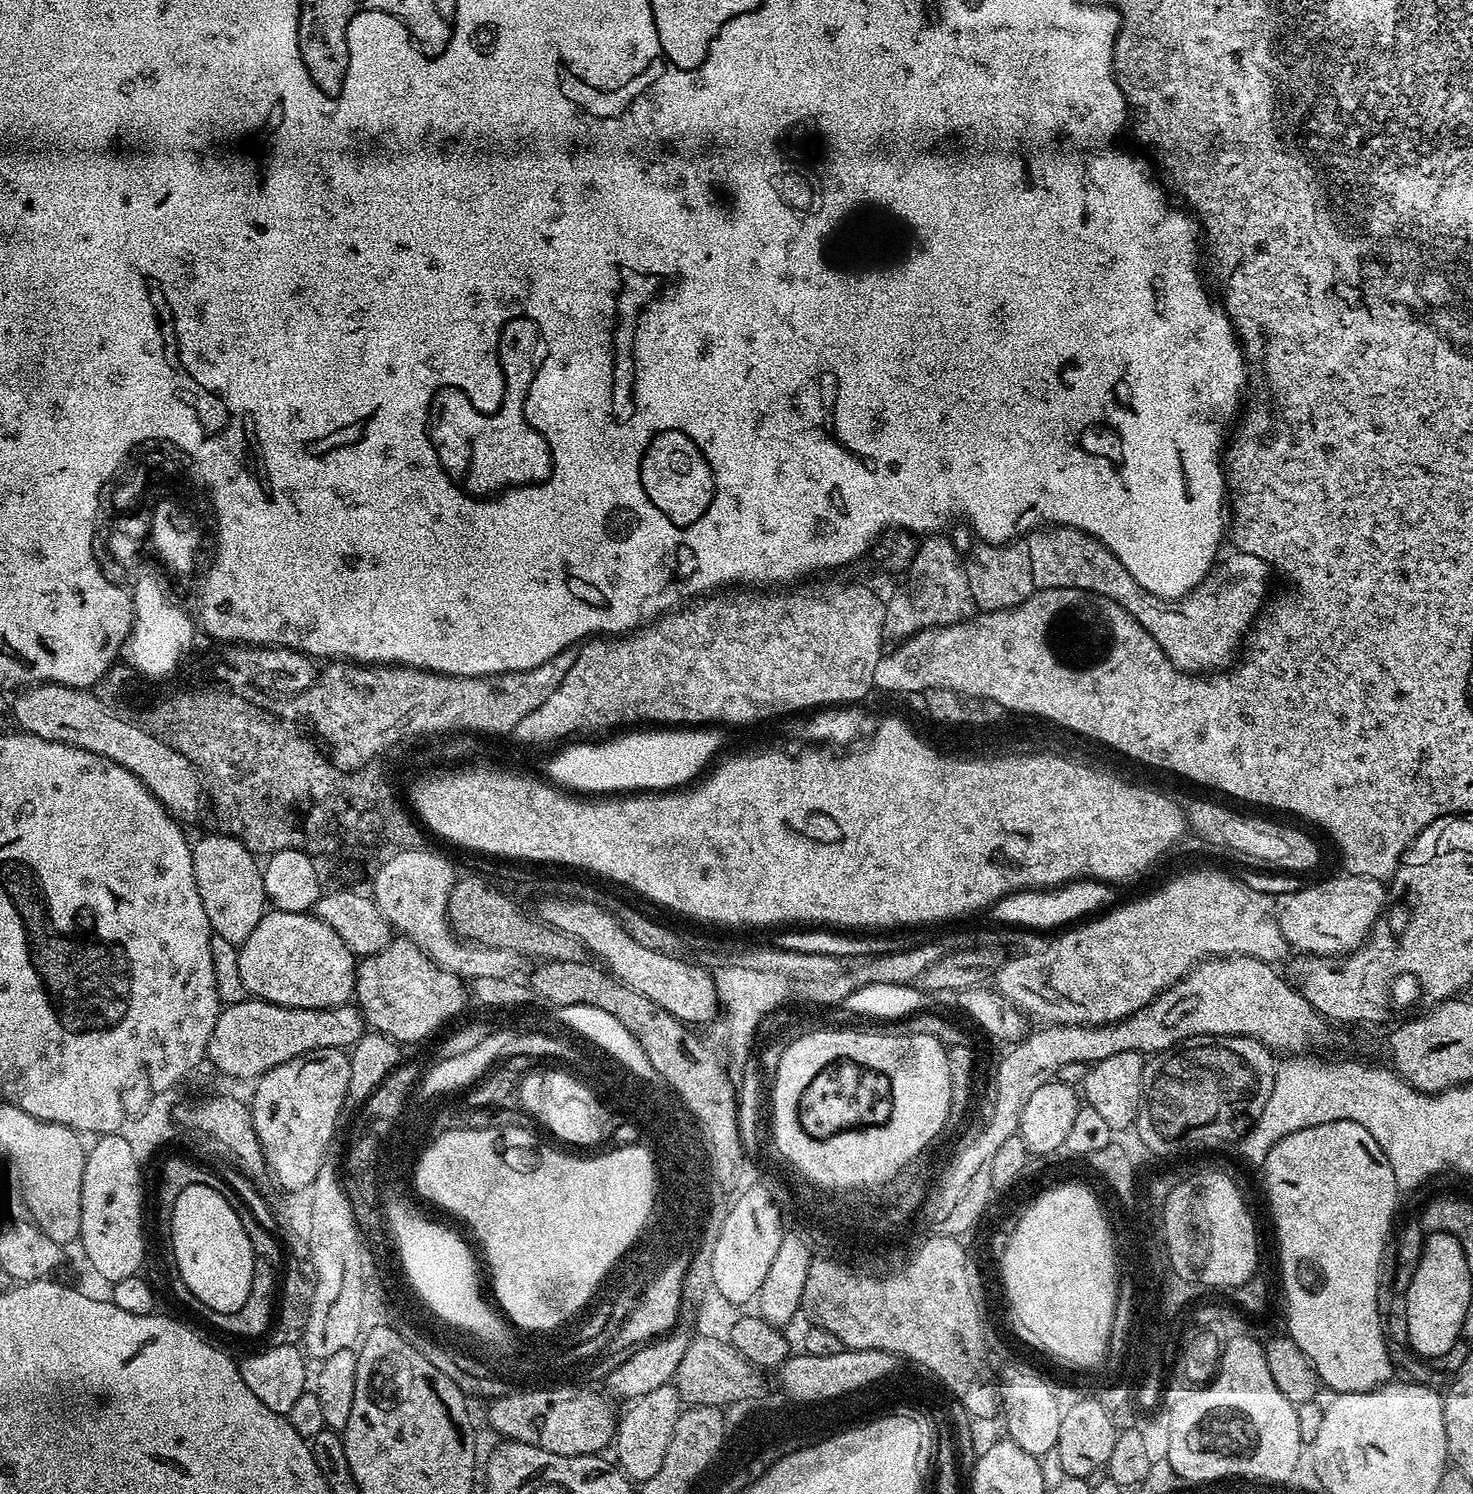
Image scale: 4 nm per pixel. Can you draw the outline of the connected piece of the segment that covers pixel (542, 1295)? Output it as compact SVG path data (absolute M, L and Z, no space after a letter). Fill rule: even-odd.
M525 1126L523 1128L506 1128L506 1129L454 1129L449 1132L441 1132L435 1137L435 1140L427 1145L419 1153L418 1162L418 1182L424 1188L424 1192L428 1192L428 1196L432 1197L432 1200L439 1200L441 1202L447 1202L449 1208L453 1208L458 1213L460 1222L466 1218L472 1220L472 1229L470 1229L471 1235L476 1235L480 1239L480 1244L484 1247L482 1251L483 1259L486 1261L487 1271L490 1273L490 1288L496 1291L494 1295L495 1303L498 1305L501 1312L510 1314L513 1318L514 1324L521 1325L530 1330L541 1329L547 1330L550 1327L558 1327L565 1323L564 1320L568 1320L592 1295L595 1294L596 1288L592 1284L600 1284L604 1280L604 1275L611 1273L616 1264L616 1260L624 1251L625 1247L632 1241L632 1235L634 1235L640 1228L640 1220L645 1220L644 1216L648 1216L648 1204L652 1204L652 1160L648 1160L648 1152L640 1152L640 1148L633 1148L630 1144L622 1146L622 1148L616 1148L613 1152L604 1152L601 1156L588 1156L583 1160L580 1156L563 1156L556 1148L551 1148L548 1144L543 1144L538 1137L532 1136L531 1127Z

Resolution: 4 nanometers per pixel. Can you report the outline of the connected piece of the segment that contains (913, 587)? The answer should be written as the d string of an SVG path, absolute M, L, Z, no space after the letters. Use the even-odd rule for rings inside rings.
M943 533L927 535L917 547L902 582L890 598L885 599L883 638L885 643L897 644L923 629L944 627L969 620L977 611L966 576L965 561Z

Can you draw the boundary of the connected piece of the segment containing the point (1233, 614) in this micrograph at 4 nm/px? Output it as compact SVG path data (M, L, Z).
M1045 526L1029 535L1026 540L1030 554L1030 570L1034 570L1037 589L1077 588L1118 602L1158 642L1166 658L1180 672L1189 674L1215 674L1225 671L1237 659L1254 621L1265 607L1264 595L1268 592L1270 565L1262 558L1245 552L1229 551L1229 556L1217 559L1208 577L1192 592L1174 601L1159 600L1154 594L1142 590L1130 572L1101 540L1077 528Z

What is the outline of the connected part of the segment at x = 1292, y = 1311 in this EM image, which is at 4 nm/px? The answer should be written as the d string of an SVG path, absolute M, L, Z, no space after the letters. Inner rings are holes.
M1353 1120L1326 1122L1322 1126L1310 1126L1286 1134L1286 1138L1282 1138L1272 1147L1270 1154L1266 1154L1262 1171L1264 1188L1268 1191L1268 1204L1272 1207L1272 1220L1276 1223L1276 1240L1280 1243L1280 1280L1284 1283L1284 1304L1288 1307L1287 1335L1291 1336L1298 1350L1302 1350L1302 1354L1314 1366L1321 1385L1325 1389L1332 1388L1333 1393L1368 1392L1372 1388L1379 1388L1381 1384L1389 1383L1394 1376L1394 1364L1392 1368L1392 1360L1388 1357L1389 1345L1386 1343L1377 1309L1377 1269L1378 1262L1386 1254L1384 1243L1387 1242L1388 1231L1392 1228L1398 1189L1394 1182L1394 1170L1390 1170L1386 1154L1382 1154L1382 1146L1378 1146L1378 1142L1370 1138L1370 1130L1366 1130L1366 1126L1358 1126L1358 1122Z

